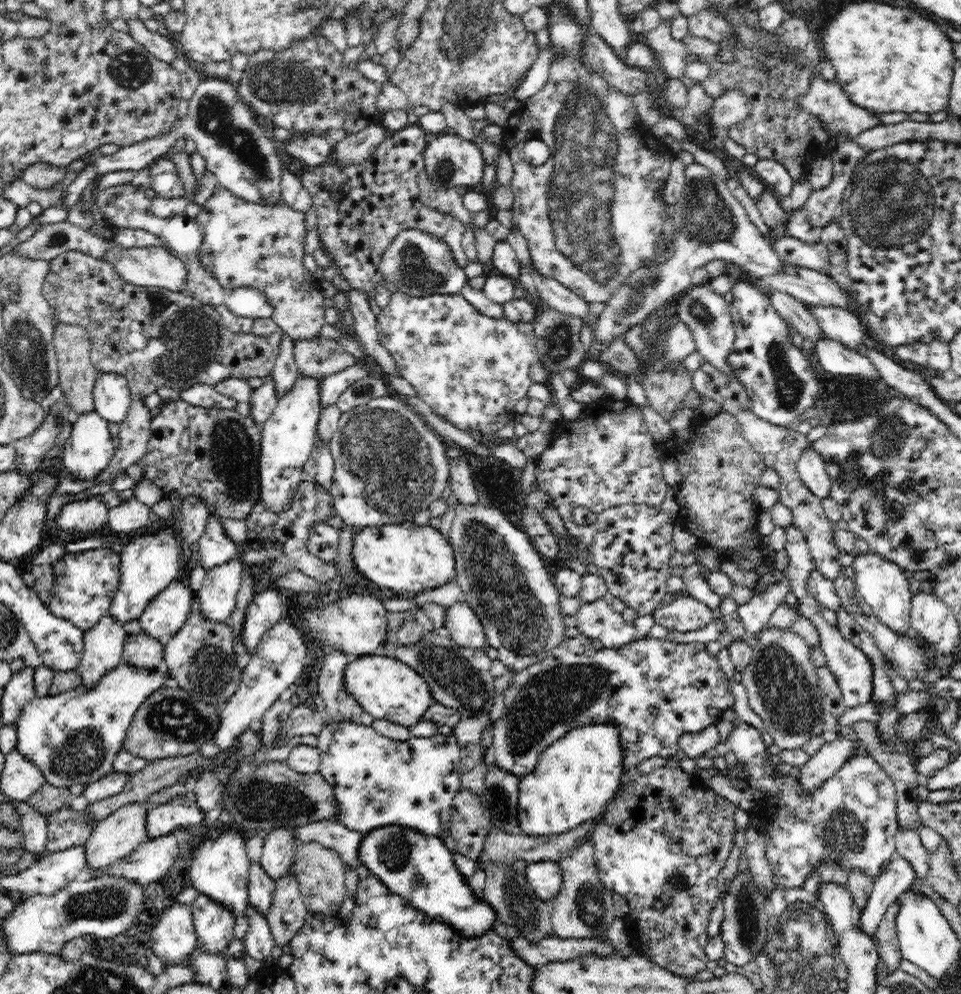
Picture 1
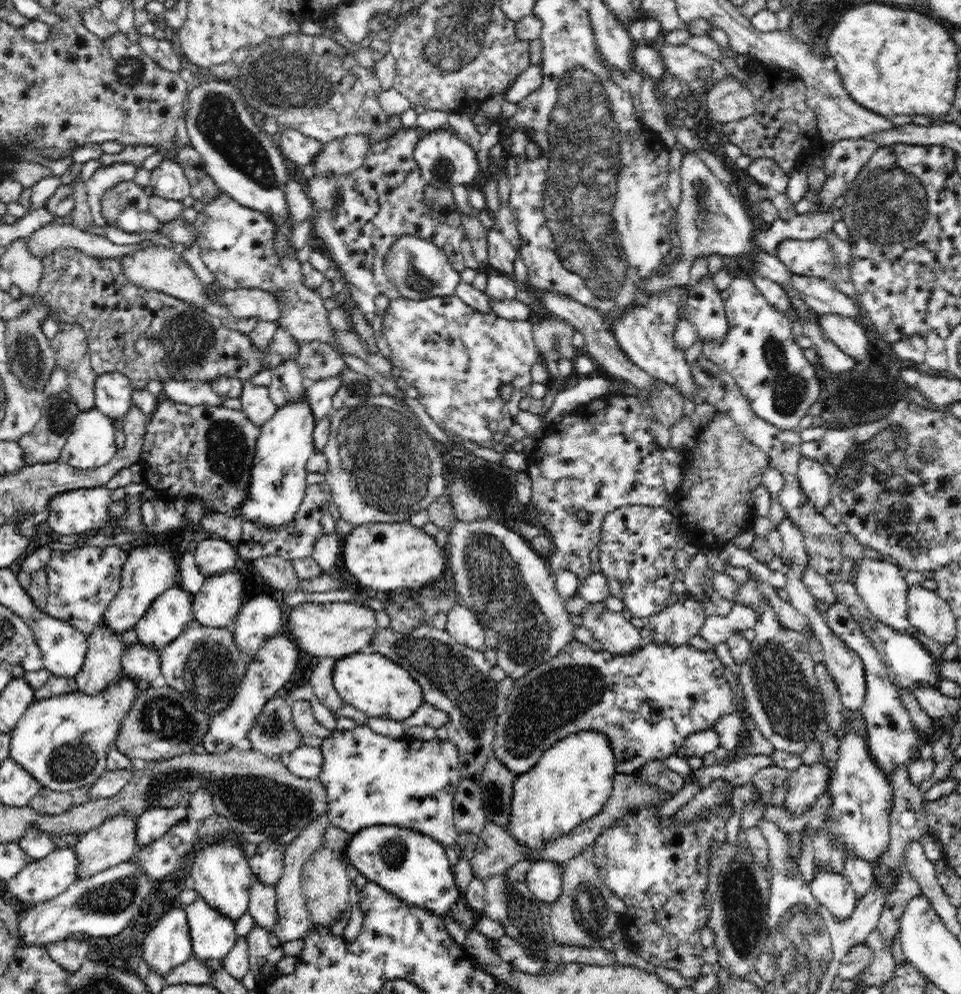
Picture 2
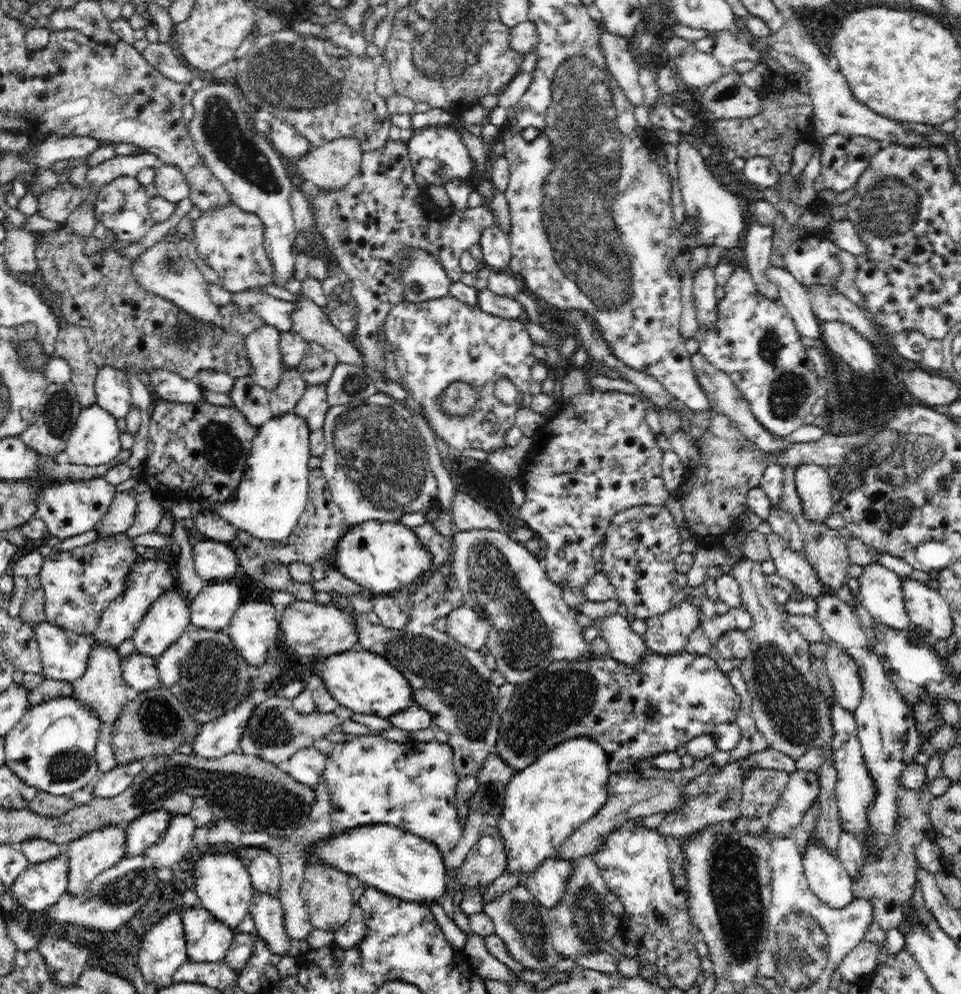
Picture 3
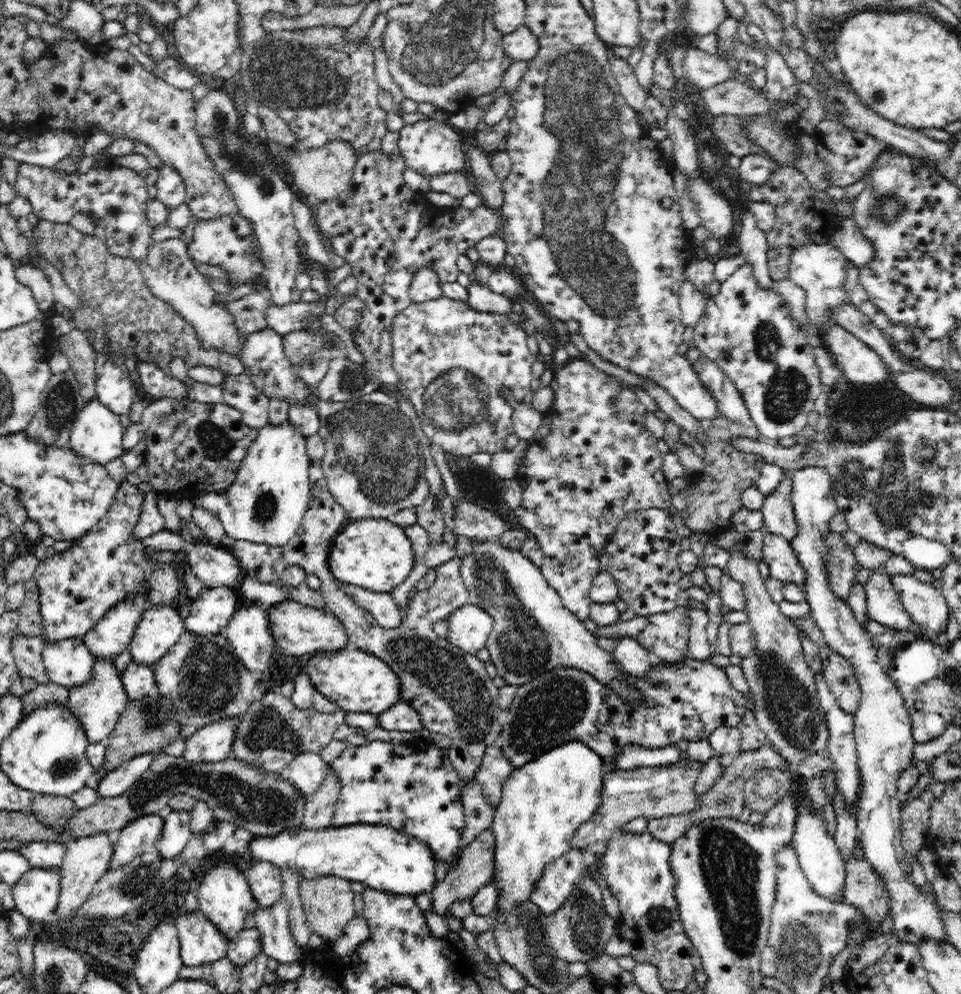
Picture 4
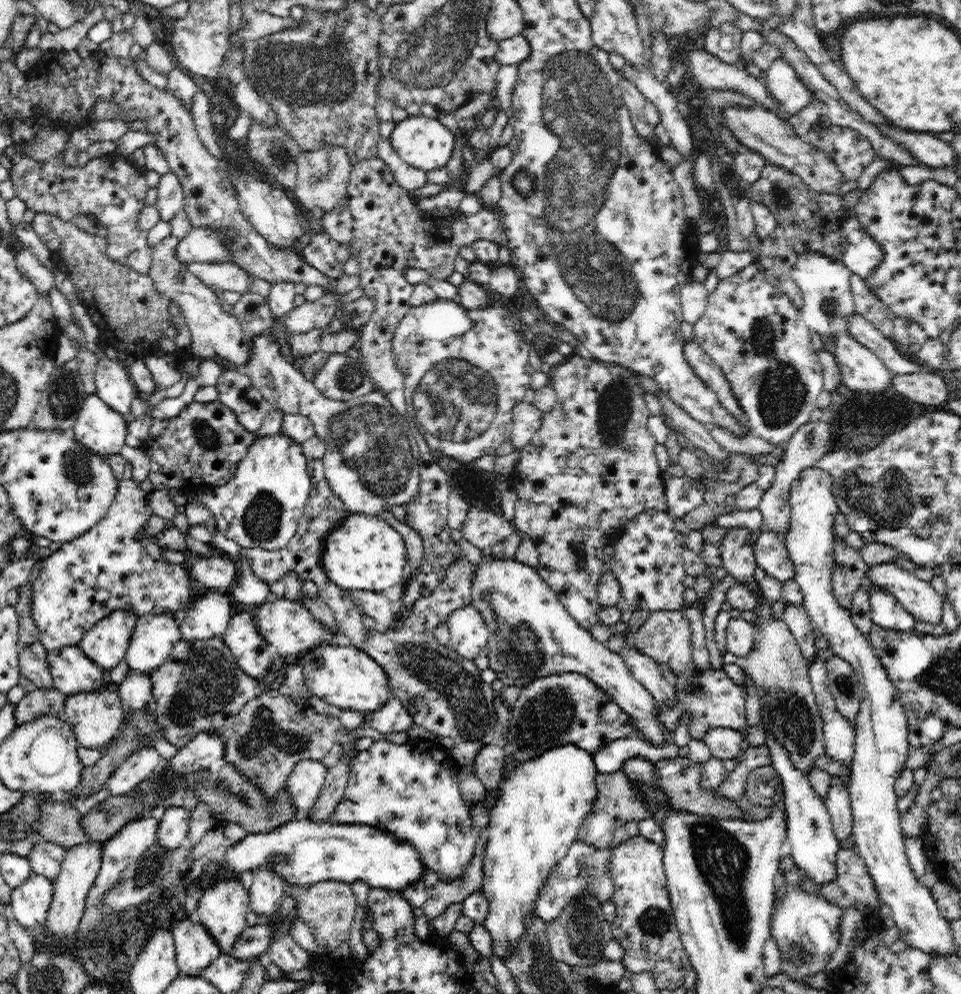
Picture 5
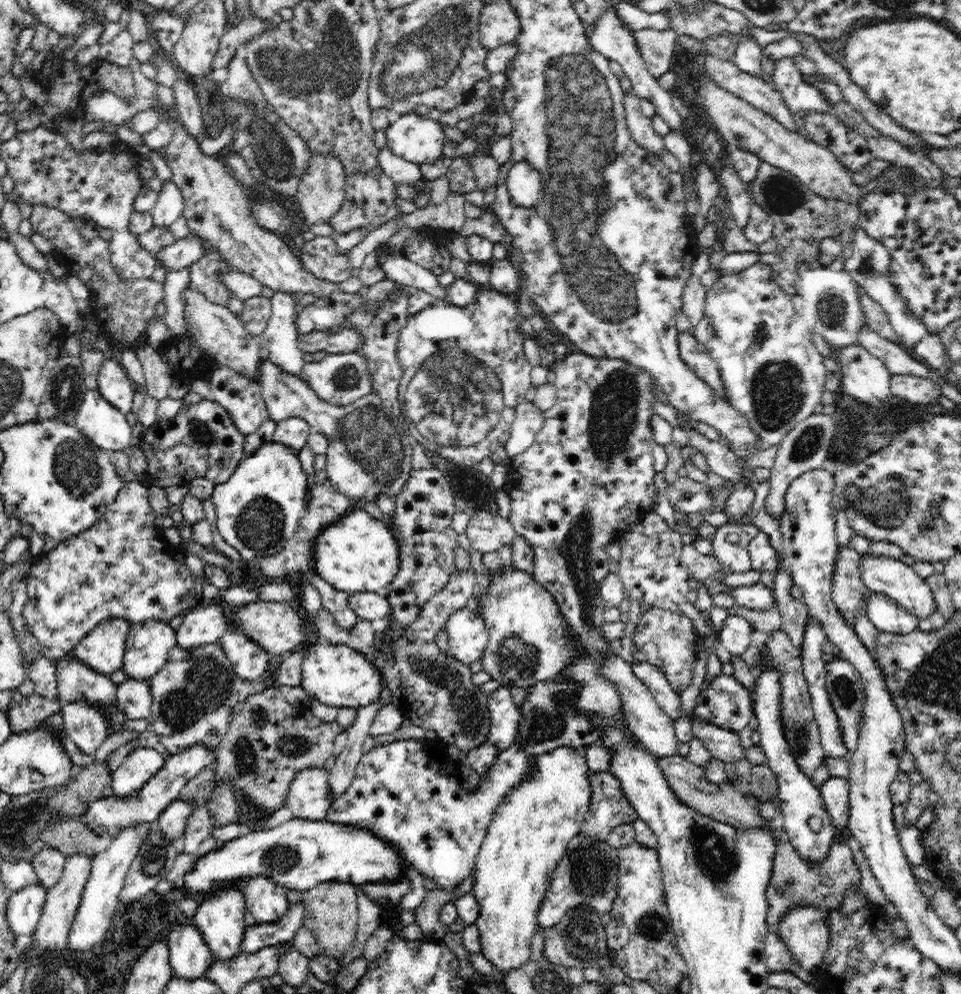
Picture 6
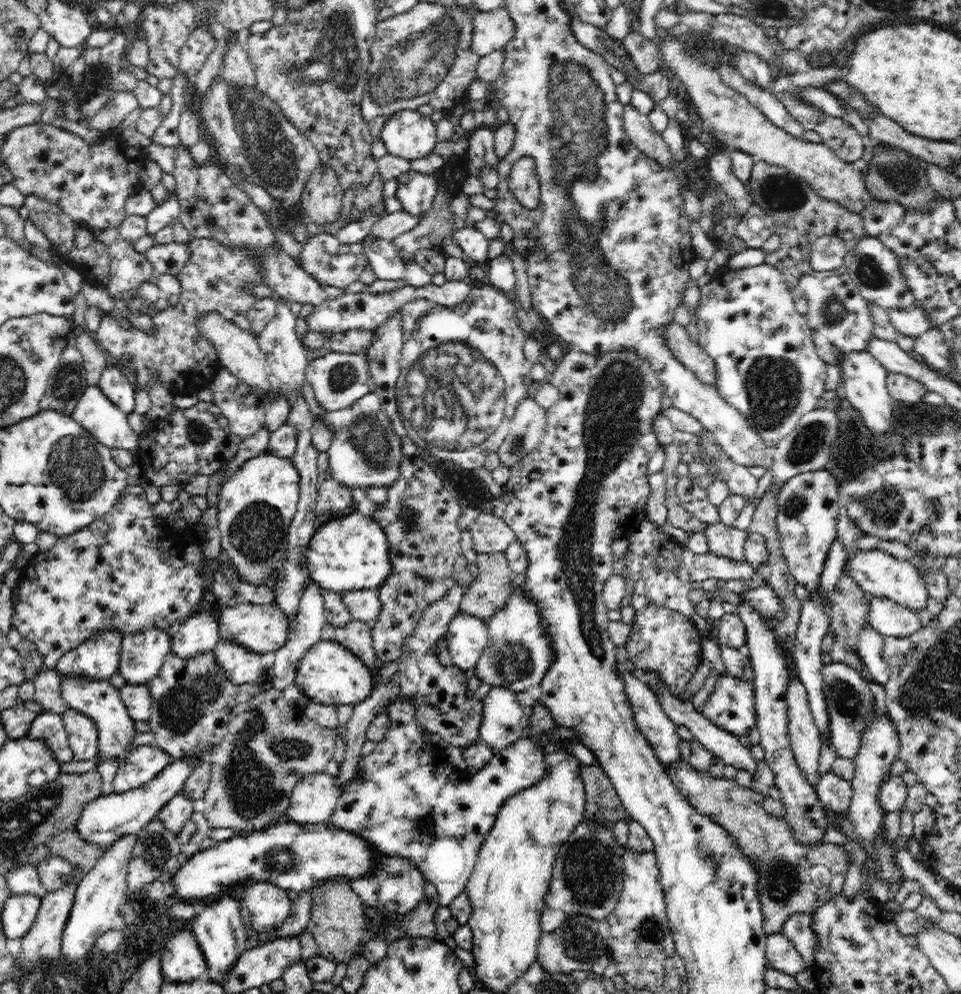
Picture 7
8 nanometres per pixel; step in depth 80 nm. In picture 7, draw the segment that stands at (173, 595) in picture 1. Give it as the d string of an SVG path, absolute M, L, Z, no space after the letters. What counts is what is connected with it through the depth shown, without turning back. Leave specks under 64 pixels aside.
M144 630L123 636L118 673L128 685L146 685L170 654L171 638L162 630Z

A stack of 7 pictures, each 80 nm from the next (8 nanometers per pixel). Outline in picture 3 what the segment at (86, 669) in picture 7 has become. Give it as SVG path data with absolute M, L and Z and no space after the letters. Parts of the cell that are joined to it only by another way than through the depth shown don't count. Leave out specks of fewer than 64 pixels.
M142 559L136 566L132 566L132 574L128 576L130 579L128 580L128 590L108 606L108 609L101 616L98 630L90 635L94 647L102 646L103 648L117 650L124 641L132 639L136 628L140 625L150 606L166 590L171 590L177 585L174 569L172 559L167 561L156 560L156 562Z

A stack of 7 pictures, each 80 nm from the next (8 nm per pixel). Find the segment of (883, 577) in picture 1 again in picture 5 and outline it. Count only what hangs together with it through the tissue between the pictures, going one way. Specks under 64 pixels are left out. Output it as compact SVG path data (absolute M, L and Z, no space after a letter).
M872 587L869 590L872 623L886 630L910 632L918 622L886 590Z

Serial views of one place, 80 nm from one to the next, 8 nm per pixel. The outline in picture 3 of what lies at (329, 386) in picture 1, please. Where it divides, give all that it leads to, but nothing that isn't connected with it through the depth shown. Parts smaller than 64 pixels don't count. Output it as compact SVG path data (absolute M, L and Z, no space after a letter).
M309 385L296 402L292 413L302 417L308 423L310 431L315 431L322 429L328 406L324 385Z

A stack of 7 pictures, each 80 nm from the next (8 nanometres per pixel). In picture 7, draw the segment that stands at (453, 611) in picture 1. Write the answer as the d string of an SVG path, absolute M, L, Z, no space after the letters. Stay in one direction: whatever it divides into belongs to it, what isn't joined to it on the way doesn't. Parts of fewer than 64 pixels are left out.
M460 613L450 622L445 636L452 664L463 671L475 668L487 647L487 624L474 615Z

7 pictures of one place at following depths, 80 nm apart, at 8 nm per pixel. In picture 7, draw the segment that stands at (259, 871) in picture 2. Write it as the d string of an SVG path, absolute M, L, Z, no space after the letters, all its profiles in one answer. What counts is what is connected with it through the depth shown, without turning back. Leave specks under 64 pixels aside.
M269 882L254 883L245 890L243 902L250 912L250 926L260 939L260 944L256 946L270 941L263 940L263 936L286 922L292 901L289 891Z

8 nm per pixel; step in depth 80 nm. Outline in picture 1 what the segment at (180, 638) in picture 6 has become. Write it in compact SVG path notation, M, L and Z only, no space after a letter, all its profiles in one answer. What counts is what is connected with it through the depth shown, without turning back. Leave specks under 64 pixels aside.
M237 559L230 560L224 566L216 566L208 570L205 575L202 588L195 592L195 609L202 613L202 617L209 622L225 623L229 621L231 614L236 610L238 604L237 595L242 588L243 576L246 572L247 565Z

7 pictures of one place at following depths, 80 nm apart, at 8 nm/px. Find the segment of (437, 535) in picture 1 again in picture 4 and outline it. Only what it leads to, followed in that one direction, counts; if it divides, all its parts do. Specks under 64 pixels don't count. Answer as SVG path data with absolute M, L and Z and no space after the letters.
M392 519L348 520L332 540L328 554L329 570L340 584L373 592L390 592L404 582L414 566L414 552L408 536Z

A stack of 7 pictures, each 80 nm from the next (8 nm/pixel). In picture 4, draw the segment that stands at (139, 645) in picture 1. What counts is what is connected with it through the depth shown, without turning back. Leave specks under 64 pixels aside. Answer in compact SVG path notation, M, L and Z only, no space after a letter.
M132 661L121 673L121 681L129 702L140 702L142 698L158 692L152 666L138 665Z

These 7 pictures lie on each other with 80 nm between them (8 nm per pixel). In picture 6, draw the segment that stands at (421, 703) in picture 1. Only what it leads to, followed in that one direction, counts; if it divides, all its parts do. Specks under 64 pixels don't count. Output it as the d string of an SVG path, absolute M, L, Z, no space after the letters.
M312 642L305 650L300 686L311 700L326 706L359 708L376 703L386 691L381 671L372 659L366 658L352 647L339 643L318 644Z

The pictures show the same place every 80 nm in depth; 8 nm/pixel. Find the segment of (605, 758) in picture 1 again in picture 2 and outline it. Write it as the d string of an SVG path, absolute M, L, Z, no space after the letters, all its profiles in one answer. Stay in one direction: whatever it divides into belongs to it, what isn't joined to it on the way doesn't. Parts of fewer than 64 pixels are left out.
M580 731L555 742L528 772L512 782L510 818L506 831L524 848L524 859L534 862L539 852L559 836L598 814L612 794L614 753L604 733Z

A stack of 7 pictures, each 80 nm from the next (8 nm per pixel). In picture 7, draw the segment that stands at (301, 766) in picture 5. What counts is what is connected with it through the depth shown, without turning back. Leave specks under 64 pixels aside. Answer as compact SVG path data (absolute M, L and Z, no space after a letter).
M327 773L310 775L299 780L290 797L286 821L302 824L331 824L333 810L337 807L342 792L335 784L335 778Z

